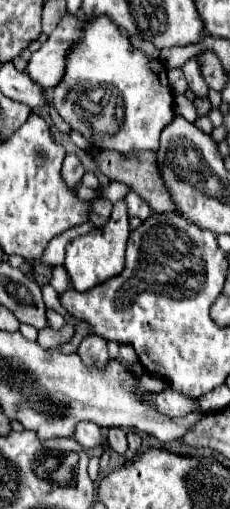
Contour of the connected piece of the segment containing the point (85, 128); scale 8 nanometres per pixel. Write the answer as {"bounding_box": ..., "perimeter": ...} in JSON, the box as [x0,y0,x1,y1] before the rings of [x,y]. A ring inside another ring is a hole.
{"bounding_box":[52,18,174,154],"perimeter":[[[96,18],[96,20],[90,20],[88,24],[84,24],[84,40],[70,52],[64,80],[62,80],[62,82],[54,88],[54,92],[52,92],[54,104],[56,104],[56,92],[58,92],[58,98],[60,98],[58,114],[70,124],[72,130],[78,130],[84,138],[88,138],[88,140],[90,140],[96,148],[100,148],[100,150],[118,150],[118,152],[124,152],[124,154],[130,152],[130,150],[152,150],[152,152],[156,152],[162,130],[174,120],[174,96],[172,96],[172,90],[170,90],[168,80],[166,80],[166,68],[164,68],[164,64],[160,64],[158,60],[150,60],[142,50],[134,48],[134,46],[130,44],[128,36],[122,34],[122,32],[118,30],[118,26],[114,26],[114,24],[110,22],[110,18]]]}

